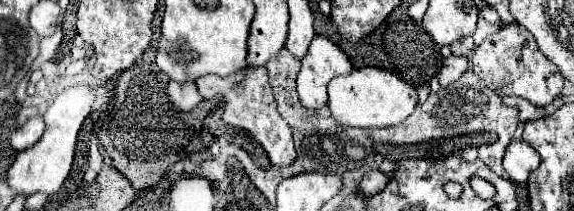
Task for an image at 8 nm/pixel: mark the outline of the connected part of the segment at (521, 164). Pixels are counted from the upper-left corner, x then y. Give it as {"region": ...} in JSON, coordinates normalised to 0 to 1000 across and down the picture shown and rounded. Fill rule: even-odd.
{"region":[[[894,668],[880,706],[876,801],[887,829],[887,848],[894,848],[901,877],[915,877],[918,839],[925,829],[925,810],[936,801],[936,782],[939,782],[936,716],[915,668]]]}

